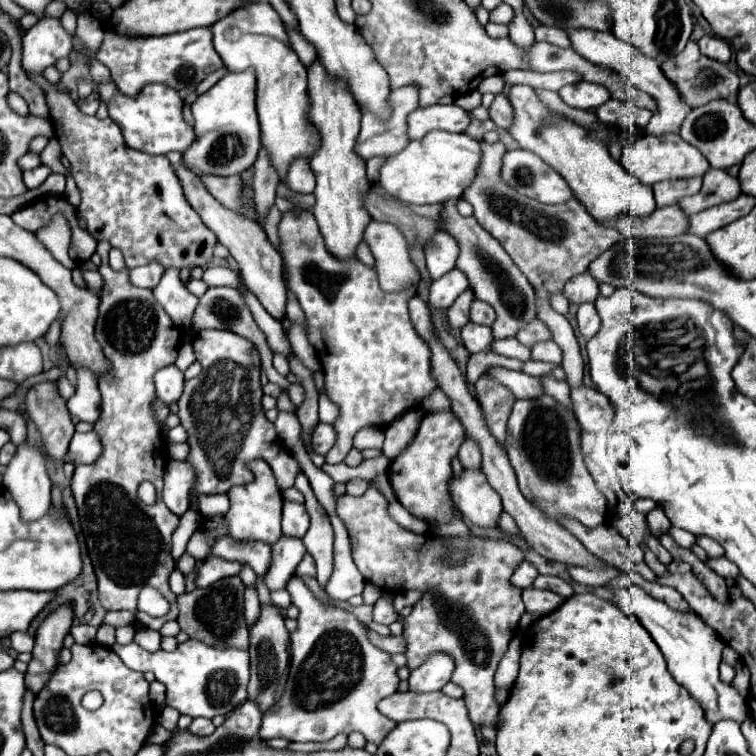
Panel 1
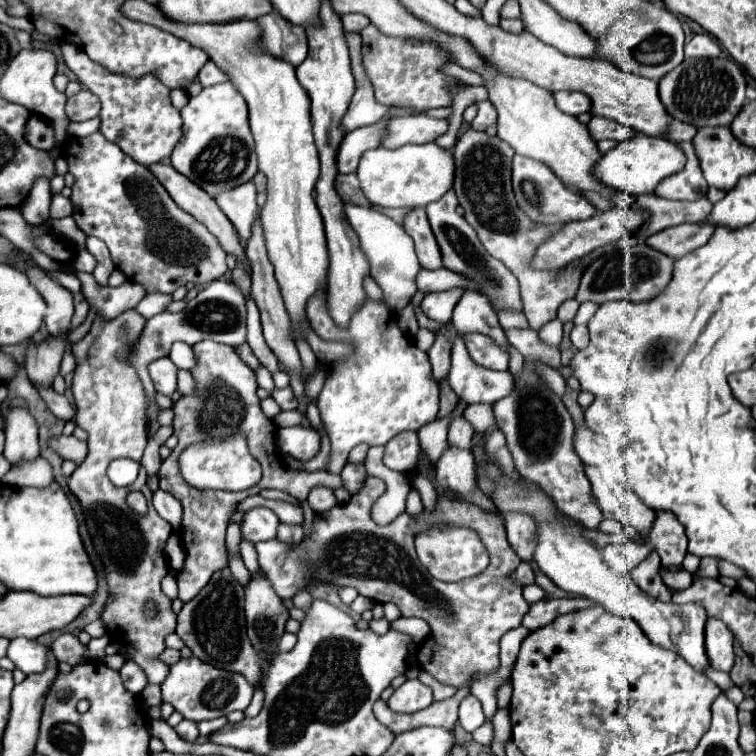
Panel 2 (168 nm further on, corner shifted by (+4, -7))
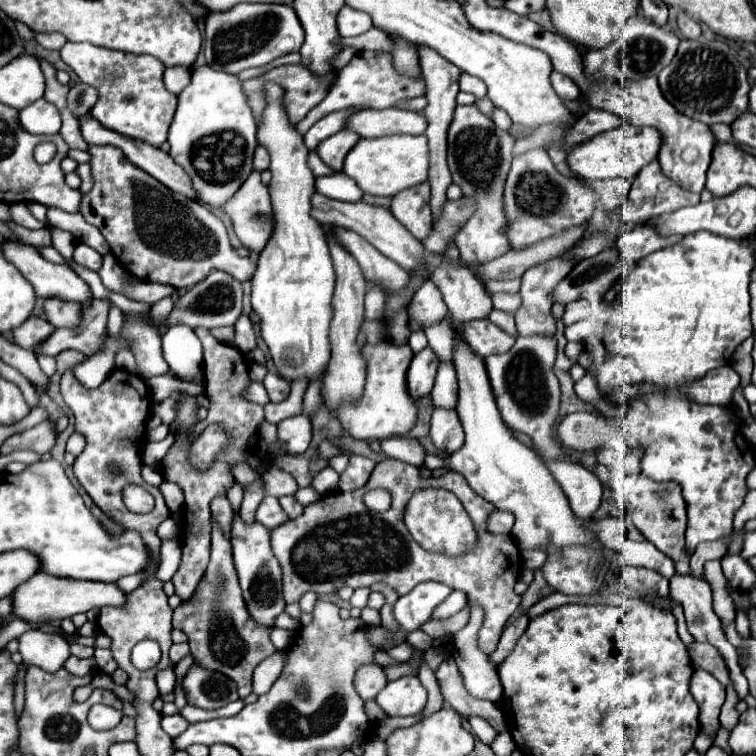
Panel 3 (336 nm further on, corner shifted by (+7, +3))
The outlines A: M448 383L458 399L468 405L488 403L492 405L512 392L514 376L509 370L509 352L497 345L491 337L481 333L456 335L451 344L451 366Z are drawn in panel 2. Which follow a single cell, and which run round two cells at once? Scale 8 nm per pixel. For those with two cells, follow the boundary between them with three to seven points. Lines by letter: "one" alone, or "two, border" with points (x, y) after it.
A: two, border (463, 336), (462, 340), (466, 350), (475, 362), (487, 368), (508, 370)

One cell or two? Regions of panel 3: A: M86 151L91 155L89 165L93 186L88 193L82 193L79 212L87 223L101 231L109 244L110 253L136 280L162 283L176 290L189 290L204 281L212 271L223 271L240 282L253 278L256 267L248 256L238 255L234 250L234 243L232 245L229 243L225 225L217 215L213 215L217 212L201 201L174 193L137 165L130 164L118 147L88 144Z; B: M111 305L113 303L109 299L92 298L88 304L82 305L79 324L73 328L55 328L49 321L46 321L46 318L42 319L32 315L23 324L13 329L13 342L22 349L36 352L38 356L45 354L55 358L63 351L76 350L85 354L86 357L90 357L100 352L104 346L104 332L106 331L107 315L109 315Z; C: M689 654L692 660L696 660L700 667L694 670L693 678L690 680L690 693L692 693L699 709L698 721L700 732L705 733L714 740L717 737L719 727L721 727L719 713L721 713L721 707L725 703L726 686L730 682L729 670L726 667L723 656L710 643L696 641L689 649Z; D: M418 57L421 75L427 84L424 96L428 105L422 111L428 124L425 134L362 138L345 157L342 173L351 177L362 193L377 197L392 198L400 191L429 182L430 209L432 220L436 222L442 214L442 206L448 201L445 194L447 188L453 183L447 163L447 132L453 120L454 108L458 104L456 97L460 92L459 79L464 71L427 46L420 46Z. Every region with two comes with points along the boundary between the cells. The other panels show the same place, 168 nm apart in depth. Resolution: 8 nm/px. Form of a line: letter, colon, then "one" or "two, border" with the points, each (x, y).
A: one
B: two, border (56, 328), (35, 349), (36, 351)
C: two, border (700, 668), (711, 672), (725, 686)
D: two, border (424, 134), (429, 151), (428, 181)

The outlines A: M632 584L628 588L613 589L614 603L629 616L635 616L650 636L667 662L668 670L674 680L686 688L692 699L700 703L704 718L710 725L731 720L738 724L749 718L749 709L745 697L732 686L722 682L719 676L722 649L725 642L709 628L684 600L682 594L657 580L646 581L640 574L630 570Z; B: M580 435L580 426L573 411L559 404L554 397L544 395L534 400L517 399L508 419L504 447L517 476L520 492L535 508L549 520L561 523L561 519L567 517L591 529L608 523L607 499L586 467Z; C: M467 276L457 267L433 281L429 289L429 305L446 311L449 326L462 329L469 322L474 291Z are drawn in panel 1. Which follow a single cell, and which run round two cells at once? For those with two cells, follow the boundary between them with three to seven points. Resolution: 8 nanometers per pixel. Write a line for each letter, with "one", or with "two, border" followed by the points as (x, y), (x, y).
A: two, border (632, 583), (641, 587), (656, 599), (664, 601), (670, 607), (682, 612), (692, 613)
B: one
C: two, border (468, 286), (456, 298), (446, 310)

